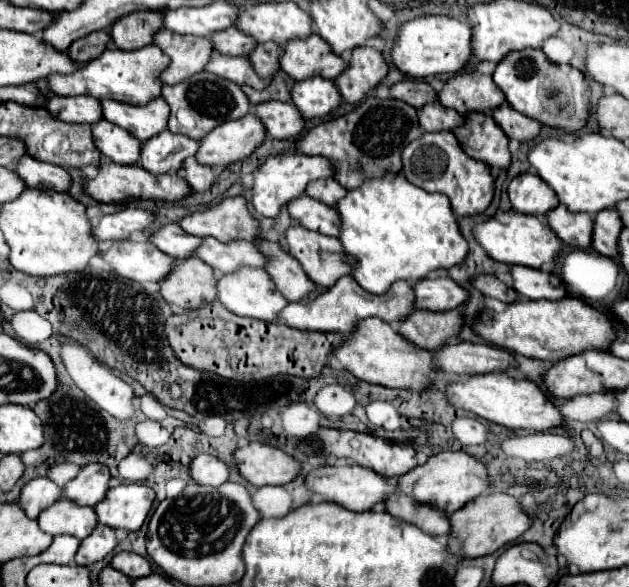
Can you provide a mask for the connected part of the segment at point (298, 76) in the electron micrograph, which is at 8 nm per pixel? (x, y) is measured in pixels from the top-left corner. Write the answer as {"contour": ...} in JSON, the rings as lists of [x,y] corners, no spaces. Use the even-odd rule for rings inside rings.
{"contour":[[[314,33],[308,39],[296,39],[288,43],[284,47],[280,67],[292,79],[304,81],[308,77],[336,79],[348,67],[348,63],[334,55],[332,47]]]}

